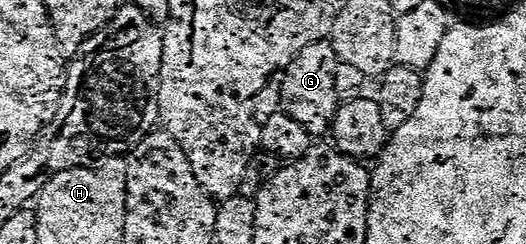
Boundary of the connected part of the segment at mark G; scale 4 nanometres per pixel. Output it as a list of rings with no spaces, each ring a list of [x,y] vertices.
[[[332,40],[316,41],[303,51],[285,68],[281,83],[280,112],[285,113],[295,123],[299,123],[314,138],[321,139],[329,129],[333,116],[337,113],[339,98],[335,91],[335,75],[337,74],[338,59],[333,50]]]

